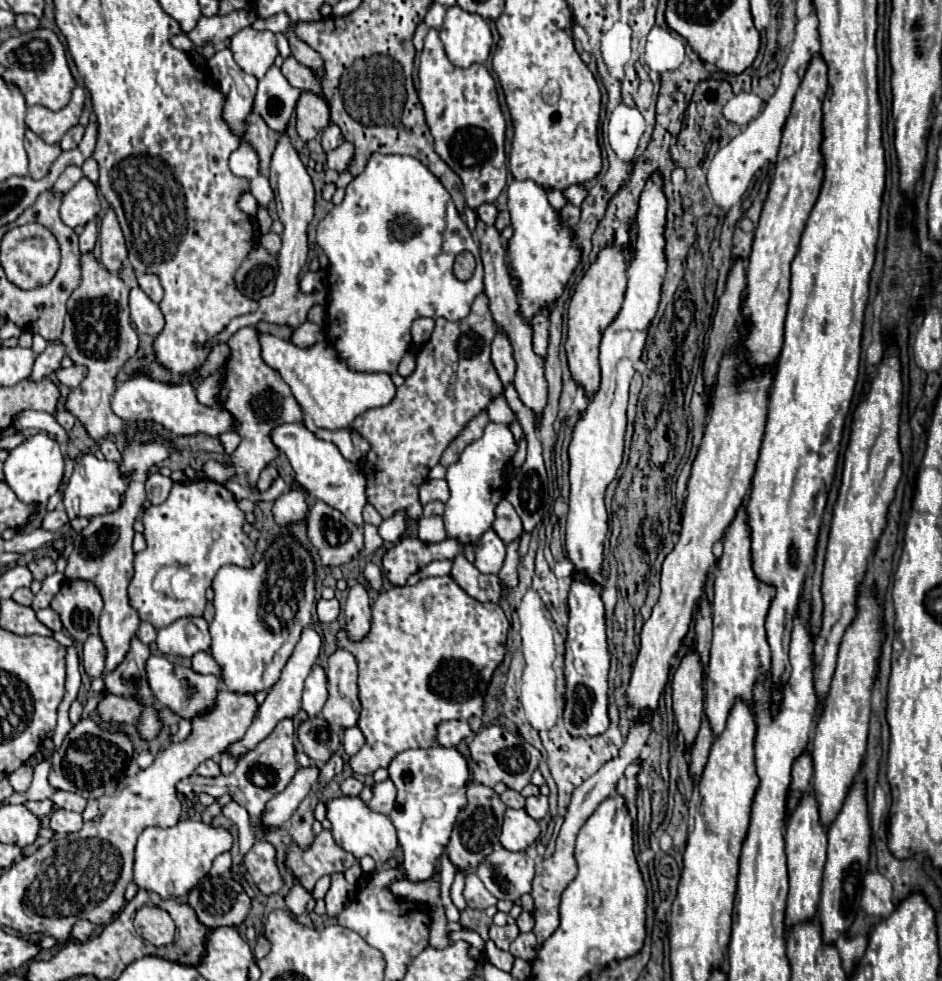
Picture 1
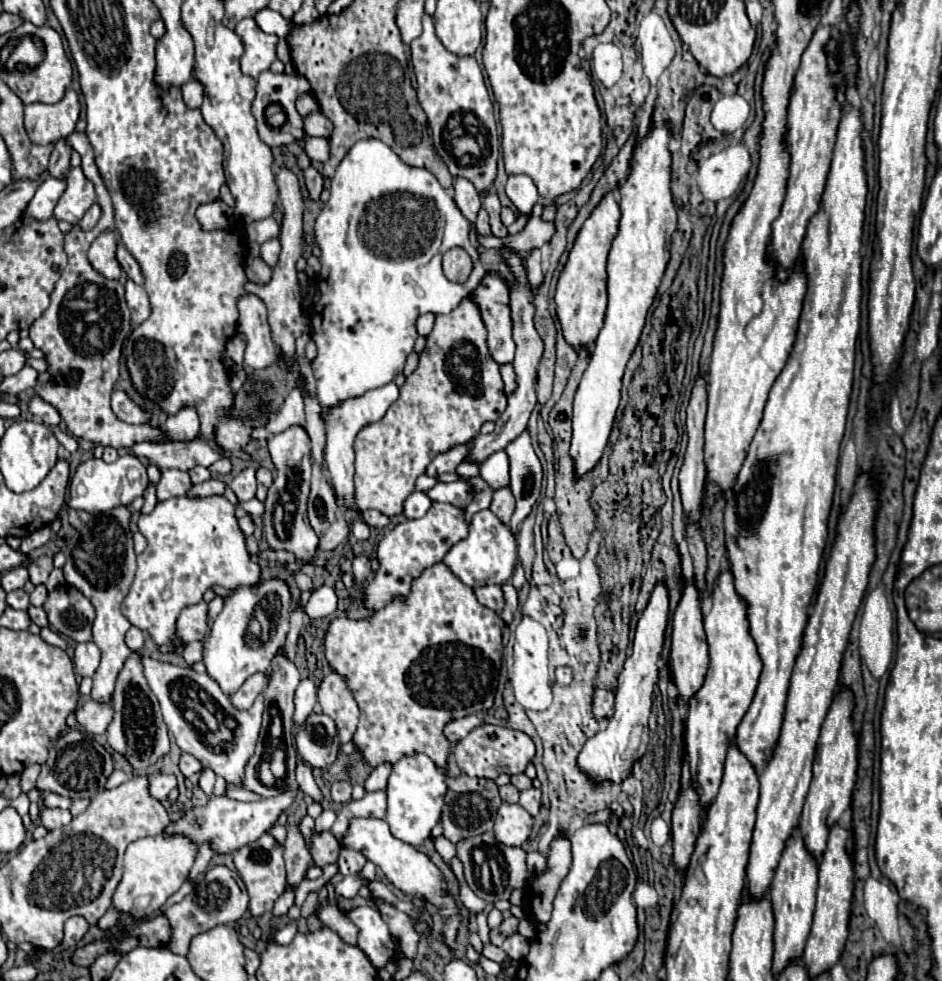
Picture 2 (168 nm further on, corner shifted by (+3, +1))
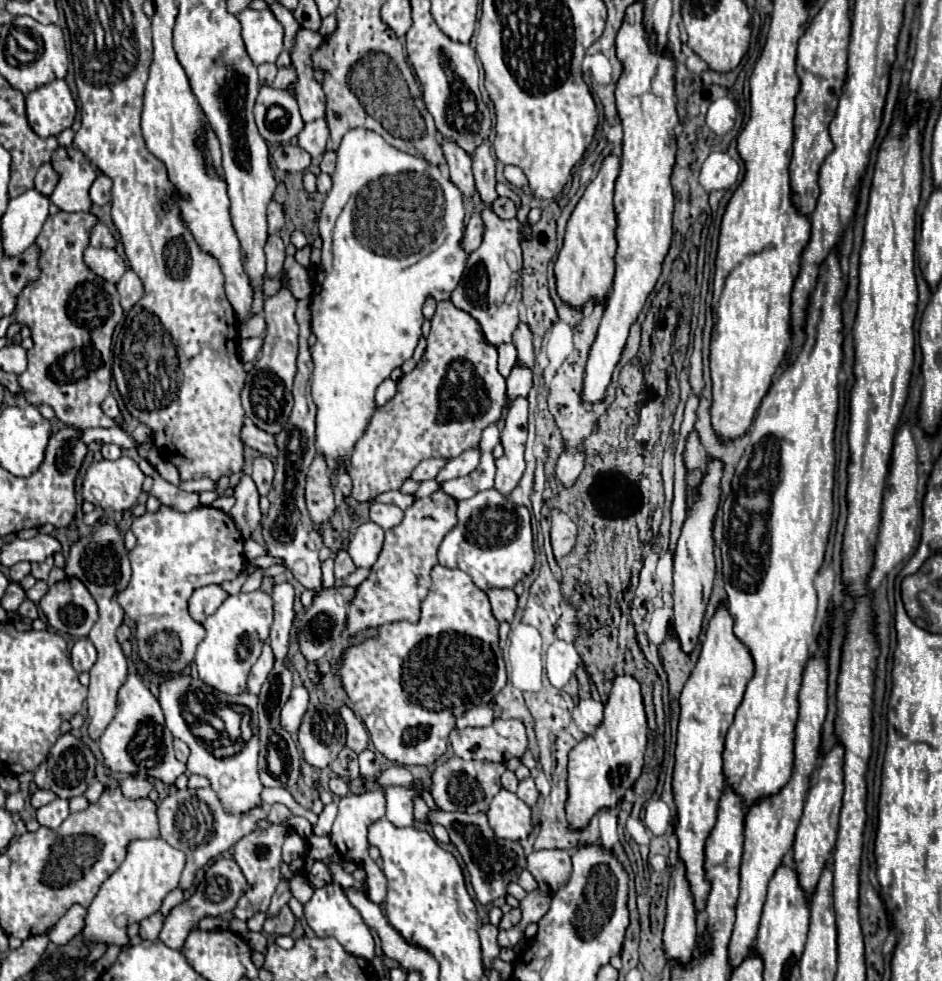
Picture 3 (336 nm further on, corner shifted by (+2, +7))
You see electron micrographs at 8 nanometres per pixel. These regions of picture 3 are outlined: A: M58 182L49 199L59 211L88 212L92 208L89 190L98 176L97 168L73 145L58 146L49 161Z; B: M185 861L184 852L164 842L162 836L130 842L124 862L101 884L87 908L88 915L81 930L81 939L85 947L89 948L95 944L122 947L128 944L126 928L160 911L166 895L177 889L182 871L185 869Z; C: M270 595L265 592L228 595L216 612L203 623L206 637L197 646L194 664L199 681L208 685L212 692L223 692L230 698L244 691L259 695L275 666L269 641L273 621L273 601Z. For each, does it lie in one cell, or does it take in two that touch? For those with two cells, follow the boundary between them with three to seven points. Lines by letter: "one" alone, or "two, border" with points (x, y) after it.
A: one
B: one
C: two, border (268, 639), (262, 643), (259, 656), (249, 670), (246, 679), (247, 690)

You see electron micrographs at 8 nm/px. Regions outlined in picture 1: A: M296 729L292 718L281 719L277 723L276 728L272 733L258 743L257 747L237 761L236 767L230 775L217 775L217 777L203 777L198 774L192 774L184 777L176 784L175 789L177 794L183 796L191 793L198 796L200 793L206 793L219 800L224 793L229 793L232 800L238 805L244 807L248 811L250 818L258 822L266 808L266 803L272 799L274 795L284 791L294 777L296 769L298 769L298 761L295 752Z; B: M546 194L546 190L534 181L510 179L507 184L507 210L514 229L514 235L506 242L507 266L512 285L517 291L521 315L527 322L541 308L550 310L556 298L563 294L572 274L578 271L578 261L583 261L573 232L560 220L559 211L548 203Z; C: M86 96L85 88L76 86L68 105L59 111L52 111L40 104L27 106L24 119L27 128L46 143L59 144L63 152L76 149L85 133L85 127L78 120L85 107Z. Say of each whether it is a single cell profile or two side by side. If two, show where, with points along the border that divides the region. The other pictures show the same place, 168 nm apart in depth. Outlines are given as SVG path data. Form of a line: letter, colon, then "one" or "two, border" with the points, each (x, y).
A: one
B: one
C: two, border (78, 124), (73, 126), (59, 143)

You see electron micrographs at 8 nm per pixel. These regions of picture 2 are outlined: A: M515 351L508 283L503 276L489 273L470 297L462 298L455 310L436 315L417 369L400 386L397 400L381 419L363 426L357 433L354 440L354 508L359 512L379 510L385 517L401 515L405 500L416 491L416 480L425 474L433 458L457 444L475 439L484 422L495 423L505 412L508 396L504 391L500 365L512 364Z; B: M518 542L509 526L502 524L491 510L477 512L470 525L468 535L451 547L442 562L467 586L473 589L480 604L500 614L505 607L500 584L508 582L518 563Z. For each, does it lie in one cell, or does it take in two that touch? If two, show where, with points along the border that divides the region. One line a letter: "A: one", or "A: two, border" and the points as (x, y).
A: two, border (470, 296), (476, 303), (486, 327), (486, 342), (489, 356), (499, 365)
B: two, border (499, 585), (491, 583), (476, 585), (472, 588)

